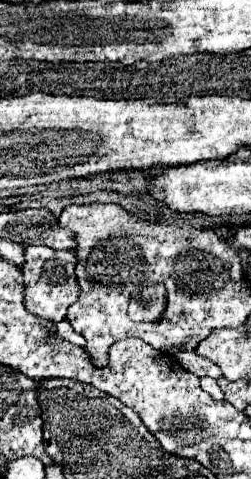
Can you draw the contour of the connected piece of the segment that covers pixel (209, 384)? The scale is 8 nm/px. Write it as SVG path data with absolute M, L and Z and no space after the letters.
M204 377L202 381L200 381L200 385L202 385L202 389L206 389L206 393L210 393L216 401L222 401L224 399L224 395L222 395L222 389L218 387L218 383L214 381L214 379L210 379L210 377Z

